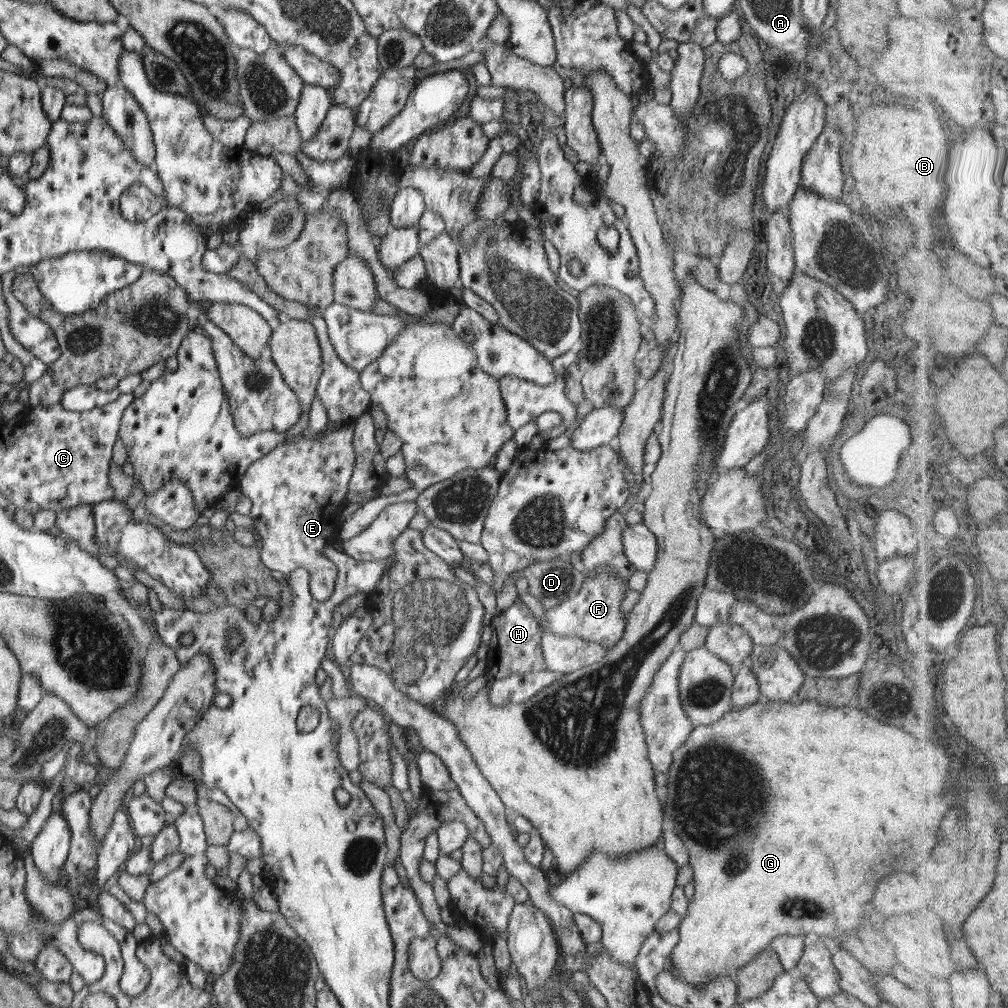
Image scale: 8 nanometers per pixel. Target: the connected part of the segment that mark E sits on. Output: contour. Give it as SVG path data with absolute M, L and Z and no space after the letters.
M354 422L328 425L321 435L292 437L288 442L280 443L266 456L248 465L238 482L241 492L249 497L251 510L249 518L254 521L254 530L262 540L261 562L270 570L291 575L298 568L306 568L310 574L310 592L318 601L330 598L336 585L336 566L321 554L324 547L334 544L336 532L341 522L345 496L355 467L353 449Z

